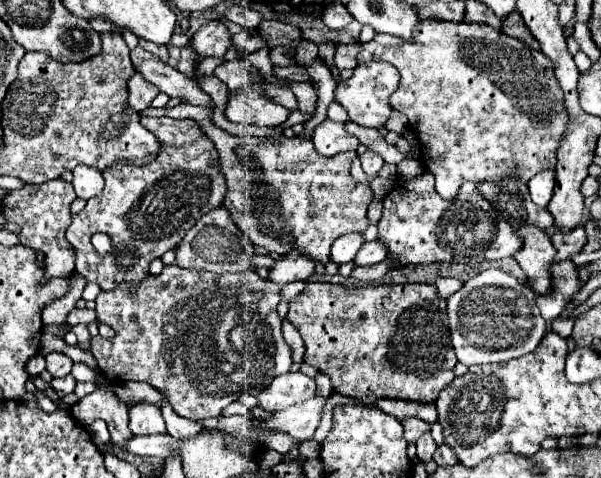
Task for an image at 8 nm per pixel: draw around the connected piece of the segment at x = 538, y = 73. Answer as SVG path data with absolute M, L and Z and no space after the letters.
M423 19L419 21L419 29L415 29L413 43L399 41L399 37L391 35L375 35L373 41L363 45L359 61L387 61L399 69L401 80L389 103L407 115L412 127L417 127L415 137L423 163L435 175L441 197L455 197L467 181L503 181L513 175L529 181L545 169L555 169L559 141L567 125L567 109L551 59L541 51L527 49L525 43L487 25Z

